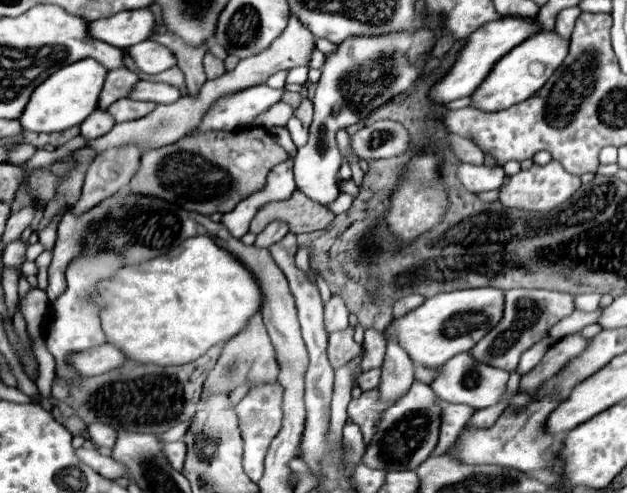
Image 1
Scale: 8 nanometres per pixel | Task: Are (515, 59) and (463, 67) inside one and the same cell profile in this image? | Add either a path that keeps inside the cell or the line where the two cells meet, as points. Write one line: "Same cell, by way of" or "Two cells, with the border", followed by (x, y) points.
Two cells, with the border (479, 85), (482, 84), (483, 79), (487, 77), (495, 63), (523, 41)

